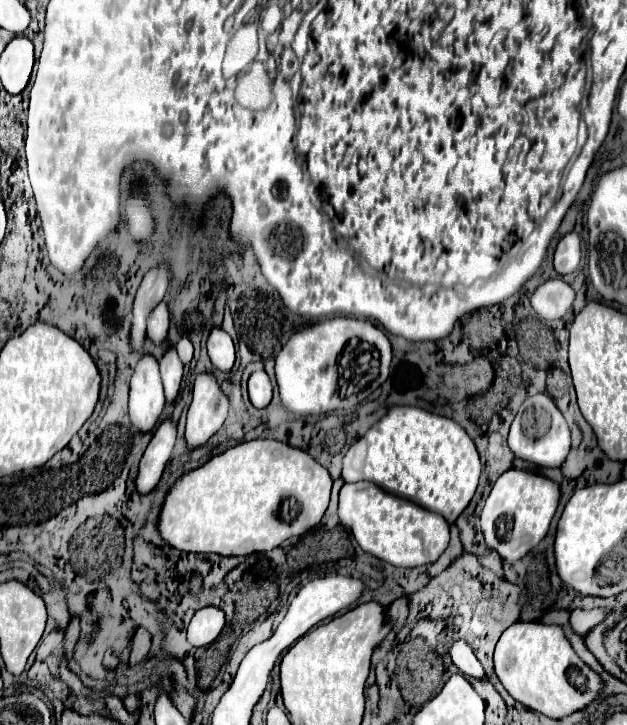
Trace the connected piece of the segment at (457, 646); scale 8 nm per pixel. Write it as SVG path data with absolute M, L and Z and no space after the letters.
M455 642L449 650L451 654L451 660L453 664L465 674L465 676L471 676L471 678L477 678L477 680L483 680L485 678L485 670L481 668L481 662L477 660L477 656L473 654L473 650L463 642Z

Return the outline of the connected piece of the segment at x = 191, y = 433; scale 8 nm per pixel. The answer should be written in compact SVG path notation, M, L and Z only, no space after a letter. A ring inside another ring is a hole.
M199 374L193 384L193 402L187 410L187 448L195 450L209 442L209 438L223 426L229 402L211 374Z

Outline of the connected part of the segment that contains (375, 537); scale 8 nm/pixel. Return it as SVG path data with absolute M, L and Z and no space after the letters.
M355 482L345 484L339 492L339 518L345 528L351 530L357 544L377 556L379 560L385 560L393 566L423 566L433 560L437 560L447 544L449 544L449 524L443 516L437 516L435 512L429 512L425 508L419 508L411 500L403 500L401 496L391 496L389 492L383 492L383 488L377 488L373 482Z

